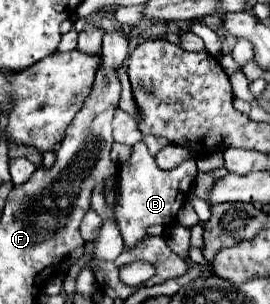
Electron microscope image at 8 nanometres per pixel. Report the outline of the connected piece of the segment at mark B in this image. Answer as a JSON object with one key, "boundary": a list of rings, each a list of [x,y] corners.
{"boundary":[[[143,141],[135,143],[129,163],[119,165],[119,197],[115,213],[121,235],[125,239],[125,247],[135,247],[135,243],[141,243],[147,237],[147,227],[151,225],[171,225],[177,219],[177,211],[183,207],[185,197],[189,197],[195,177],[195,159],[187,159],[175,169],[163,171],[157,167],[155,157],[147,149],[143,149]]]}

